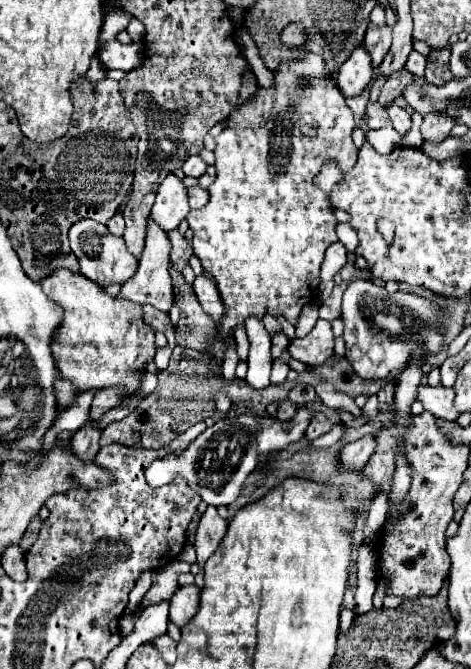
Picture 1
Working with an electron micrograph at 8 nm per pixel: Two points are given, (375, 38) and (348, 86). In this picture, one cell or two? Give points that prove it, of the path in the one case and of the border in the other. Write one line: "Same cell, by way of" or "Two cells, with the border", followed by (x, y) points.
Two cells, with the border (363, 45), (364, 51), (368, 52), (368, 57), (371, 59), (371, 66), (376, 71)

